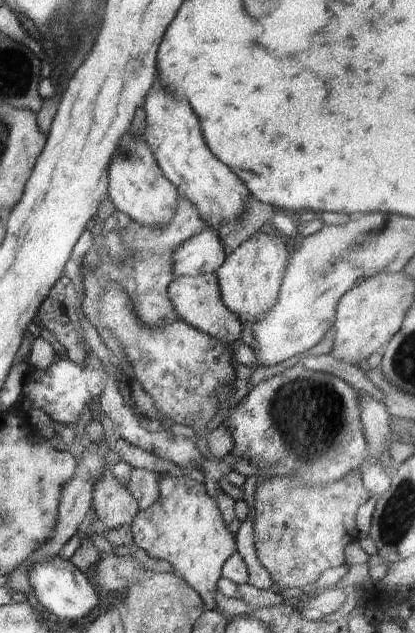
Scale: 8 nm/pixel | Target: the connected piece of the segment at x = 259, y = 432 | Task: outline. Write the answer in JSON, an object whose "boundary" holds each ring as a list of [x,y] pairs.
{"boundary":[[[297,363],[289,369],[285,369],[280,374],[268,378],[266,381],[260,382],[234,407],[233,413],[229,418],[225,419],[231,427],[234,447],[232,452],[237,459],[248,459],[252,466],[258,471],[259,480],[272,478],[275,475],[293,475],[293,477],[303,477],[309,483],[321,483],[321,481],[335,481],[346,476],[349,472],[355,470],[363,470],[368,467],[367,459],[371,452],[368,449],[368,443],[364,433],[364,425],[360,416],[360,403],[358,402],[358,393],[346,381],[340,380],[334,375],[307,369]]]}

